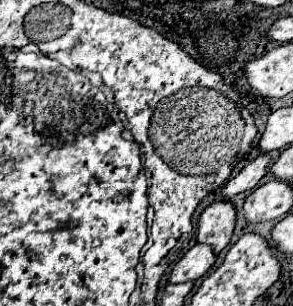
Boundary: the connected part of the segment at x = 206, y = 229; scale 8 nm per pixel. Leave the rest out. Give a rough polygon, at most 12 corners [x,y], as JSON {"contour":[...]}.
{"contour":[[218,201],[198,219],[198,243],[218,255],[232,239],[236,207]]}

